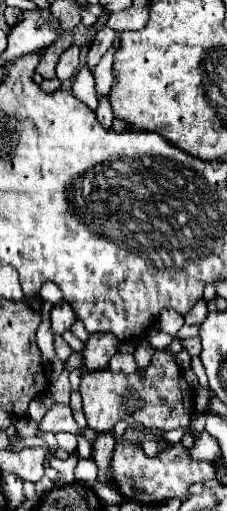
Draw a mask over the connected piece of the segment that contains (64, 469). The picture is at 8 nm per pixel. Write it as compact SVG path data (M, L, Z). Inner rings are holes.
M73 452L71 458L67 458L67 460L51 460L51 468L57 470L57 480L55 480L57 486L71 484L71 482L75 480L75 478L73 478L73 470L75 470L75 466L77 466L77 460L79 460L77 452Z

